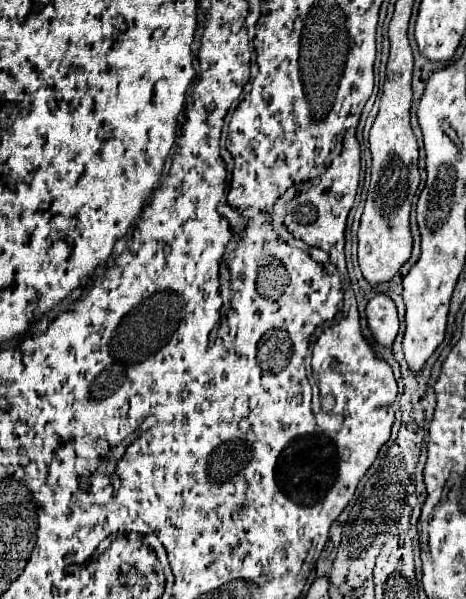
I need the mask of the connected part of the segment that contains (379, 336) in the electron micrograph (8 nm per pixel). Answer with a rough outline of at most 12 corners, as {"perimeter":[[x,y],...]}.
{"perimeter":[[387,295],[367,303],[375,343],[391,347],[399,333],[395,303]]}

